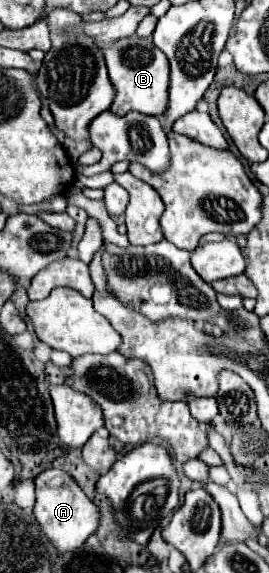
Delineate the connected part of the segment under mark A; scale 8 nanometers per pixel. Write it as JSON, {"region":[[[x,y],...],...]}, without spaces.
{"region":[[[46,470],[34,480],[36,484],[36,506],[34,518],[40,524],[42,532],[50,540],[50,544],[60,552],[72,552],[80,548],[90,534],[98,528],[98,508],[92,500],[82,492],[82,488],[62,470]]]}

